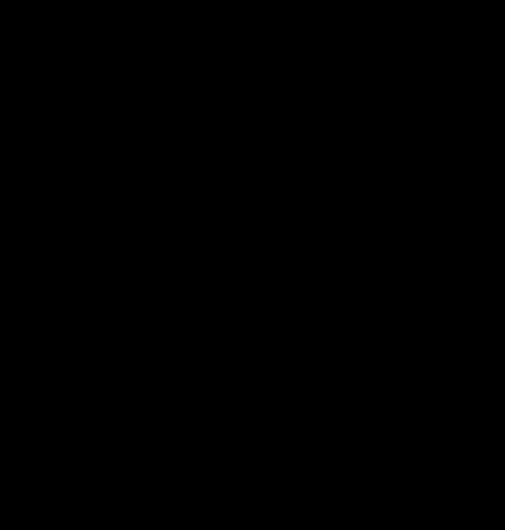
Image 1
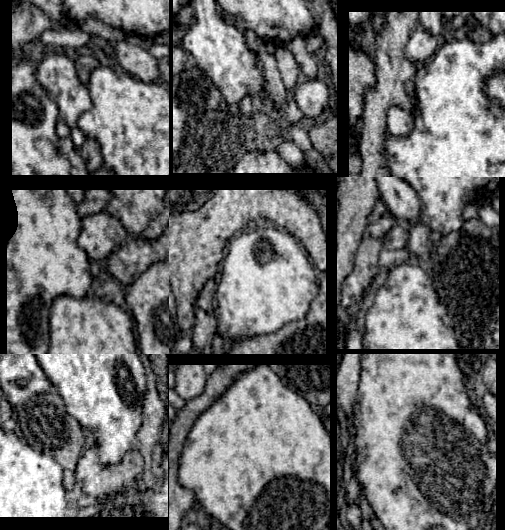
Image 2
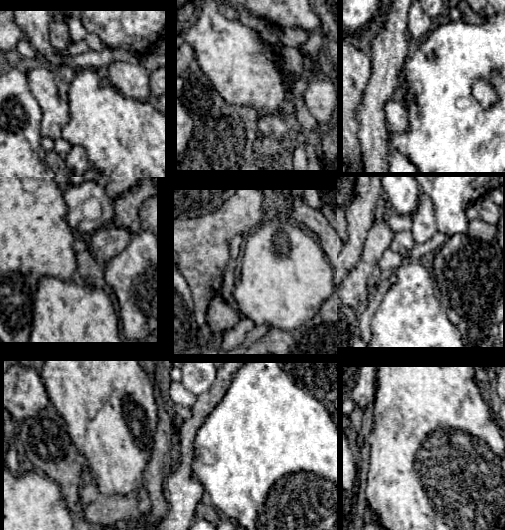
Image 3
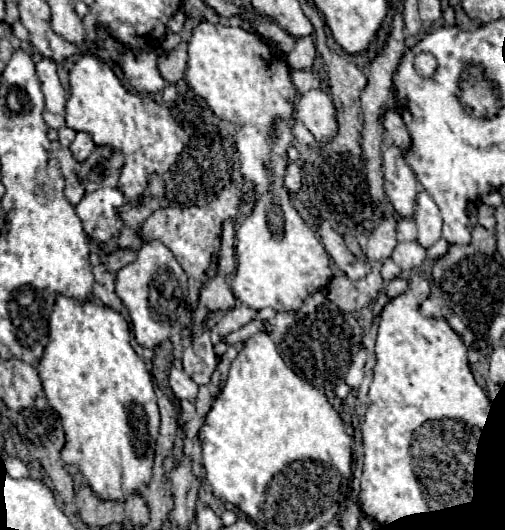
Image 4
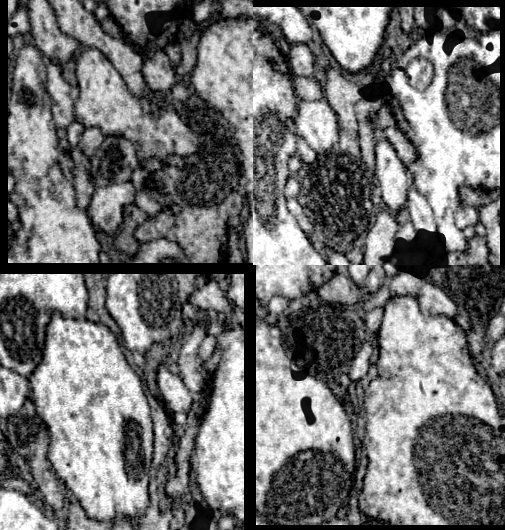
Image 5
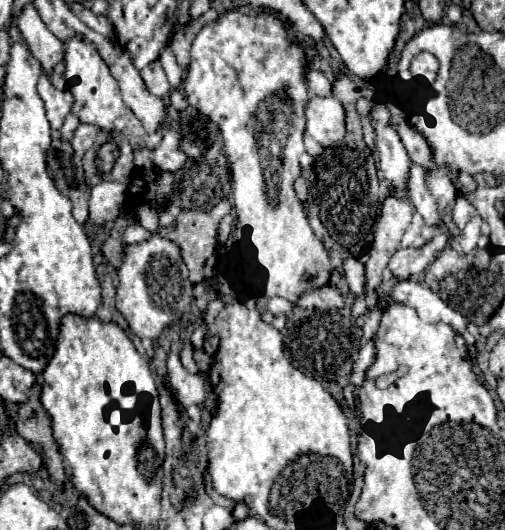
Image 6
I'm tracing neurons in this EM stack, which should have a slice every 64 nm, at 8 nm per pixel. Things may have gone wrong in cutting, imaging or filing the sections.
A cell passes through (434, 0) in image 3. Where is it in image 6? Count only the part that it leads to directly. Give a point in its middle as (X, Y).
(431, 3)

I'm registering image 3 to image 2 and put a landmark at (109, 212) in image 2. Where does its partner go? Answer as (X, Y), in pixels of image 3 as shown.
(90, 188)

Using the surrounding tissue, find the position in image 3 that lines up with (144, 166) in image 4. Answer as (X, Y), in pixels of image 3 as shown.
(140, 176)

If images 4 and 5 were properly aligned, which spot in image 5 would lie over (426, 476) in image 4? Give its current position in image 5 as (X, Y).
(429, 470)

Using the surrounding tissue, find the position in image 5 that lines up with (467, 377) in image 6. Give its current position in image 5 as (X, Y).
(470, 371)

